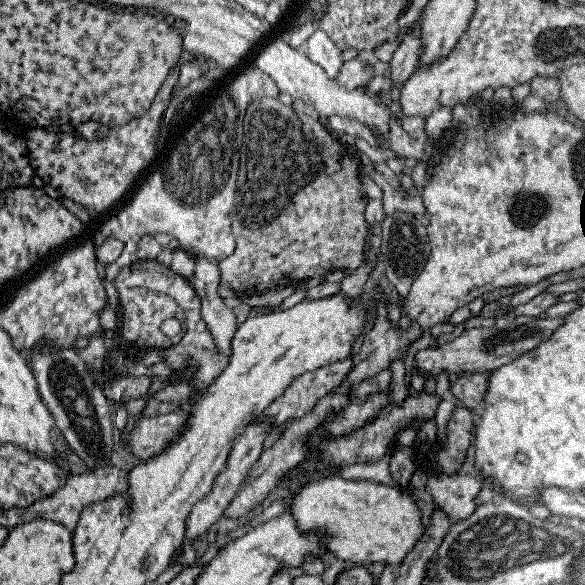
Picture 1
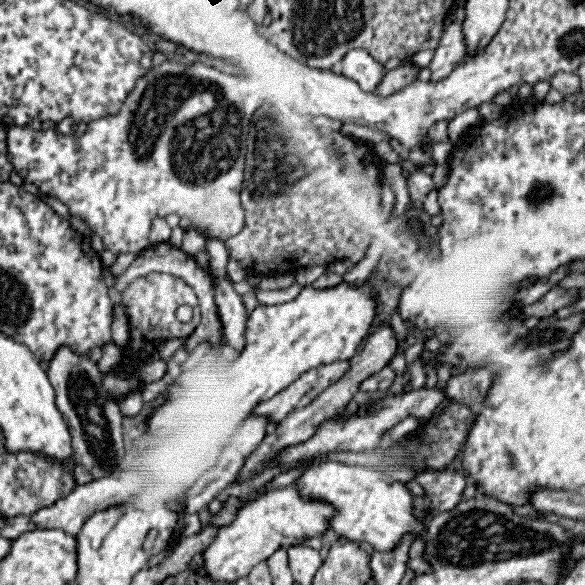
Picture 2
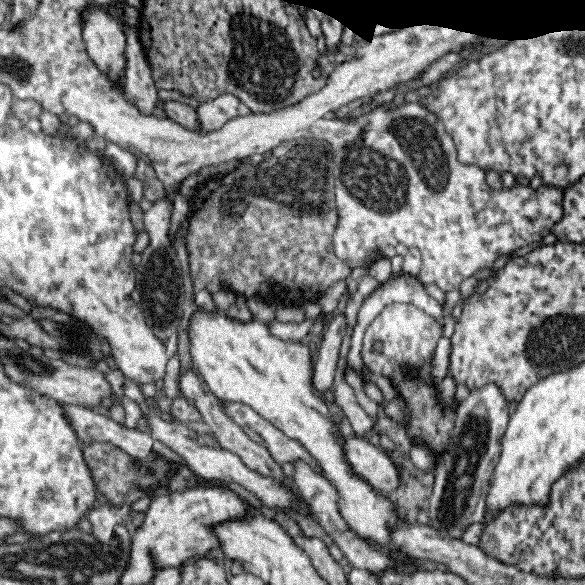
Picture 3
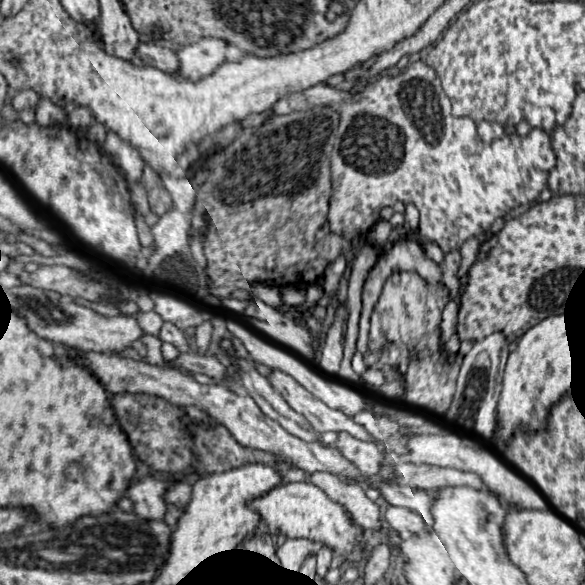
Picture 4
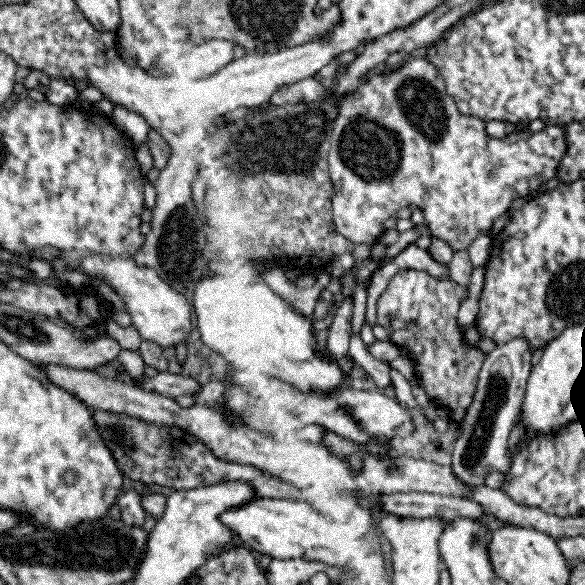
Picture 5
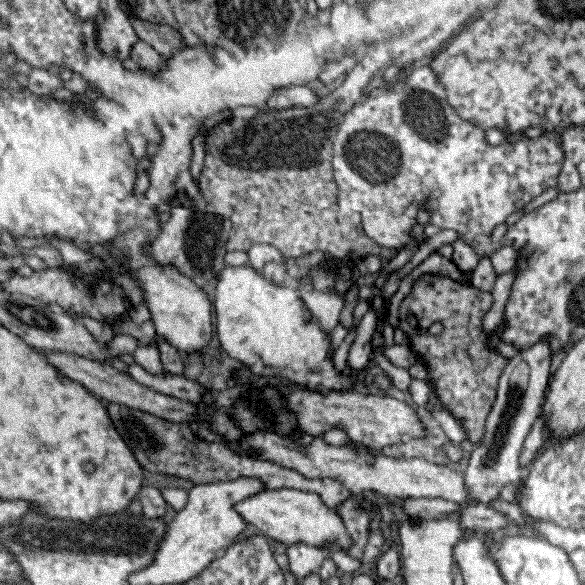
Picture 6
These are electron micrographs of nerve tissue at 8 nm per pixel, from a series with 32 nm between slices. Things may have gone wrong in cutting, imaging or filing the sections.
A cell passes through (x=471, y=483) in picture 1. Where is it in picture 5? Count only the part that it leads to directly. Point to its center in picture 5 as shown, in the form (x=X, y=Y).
(x=130, y=503)

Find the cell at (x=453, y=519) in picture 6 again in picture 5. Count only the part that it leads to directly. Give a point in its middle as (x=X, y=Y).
(x=415, y=542)

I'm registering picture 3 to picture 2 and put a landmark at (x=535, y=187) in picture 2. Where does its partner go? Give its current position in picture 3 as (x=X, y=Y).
(x=46, y=219)

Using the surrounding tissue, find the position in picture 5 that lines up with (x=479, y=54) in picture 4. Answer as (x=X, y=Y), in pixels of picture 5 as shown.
(x=491, y=58)

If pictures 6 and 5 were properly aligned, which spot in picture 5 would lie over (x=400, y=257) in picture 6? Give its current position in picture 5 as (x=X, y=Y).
(x=374, y=252)

